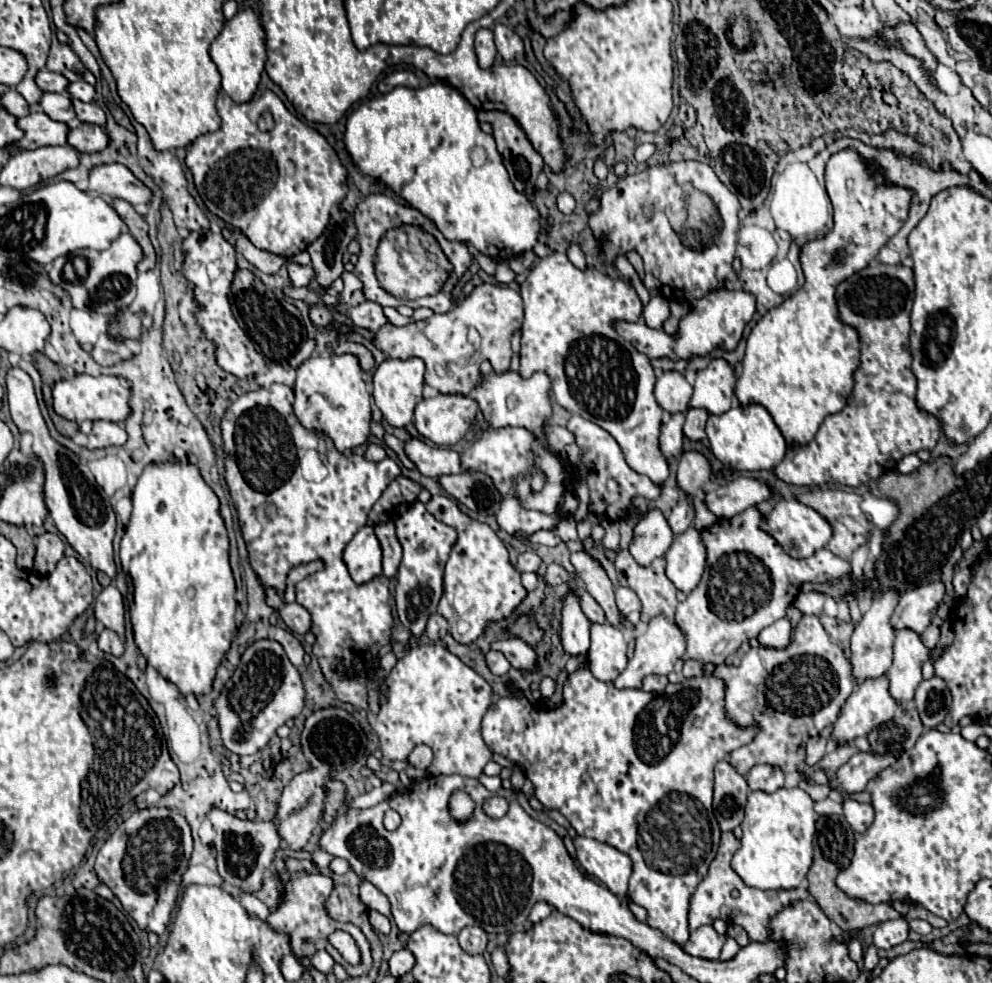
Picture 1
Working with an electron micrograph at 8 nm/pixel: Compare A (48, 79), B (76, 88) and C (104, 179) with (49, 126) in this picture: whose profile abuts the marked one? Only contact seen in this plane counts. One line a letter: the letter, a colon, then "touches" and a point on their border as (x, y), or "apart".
A: apart
B: apart
C: apart

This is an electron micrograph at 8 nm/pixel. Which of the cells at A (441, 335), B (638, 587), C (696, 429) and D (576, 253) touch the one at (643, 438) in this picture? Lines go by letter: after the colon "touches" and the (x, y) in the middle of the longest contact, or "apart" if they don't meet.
A: touches (522, 308)
B: apart
C: apart
D: touches (572, 263)

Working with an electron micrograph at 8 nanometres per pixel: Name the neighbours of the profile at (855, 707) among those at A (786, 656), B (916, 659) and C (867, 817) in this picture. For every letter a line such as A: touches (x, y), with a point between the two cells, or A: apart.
A: touches (844, 704)
B: touches (890, 694)
C: apart

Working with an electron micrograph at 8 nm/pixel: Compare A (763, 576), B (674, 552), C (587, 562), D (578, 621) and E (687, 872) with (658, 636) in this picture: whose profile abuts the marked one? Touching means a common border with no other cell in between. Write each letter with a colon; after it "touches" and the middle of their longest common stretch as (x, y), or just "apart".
A: touches (682, 635)
B: apart
C: apart
D: apart
E: touches (625, 687)

